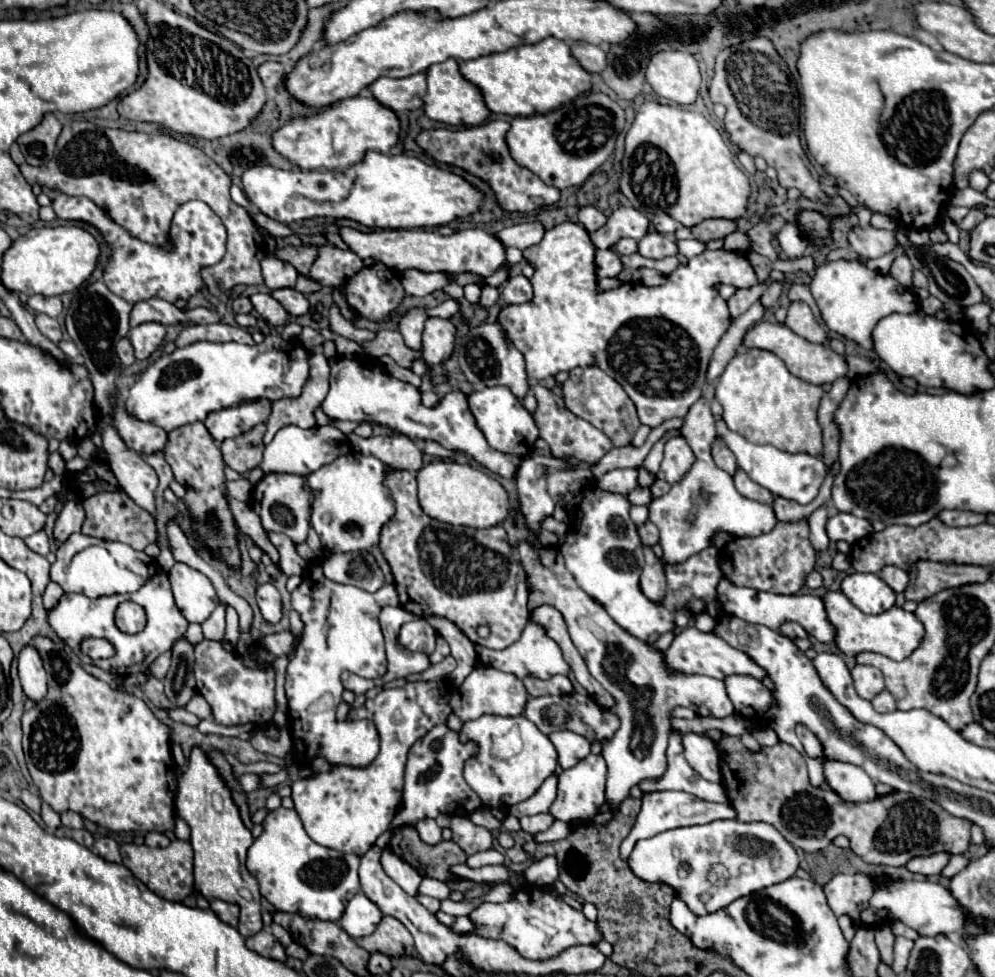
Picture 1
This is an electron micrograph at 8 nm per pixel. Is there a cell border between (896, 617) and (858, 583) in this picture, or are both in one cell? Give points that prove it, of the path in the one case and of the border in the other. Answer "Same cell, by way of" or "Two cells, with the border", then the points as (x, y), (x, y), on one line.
Two cells, with the border (840, 591), (865, 614), (883, 614), (883, 612), (894, 608), (894, 606)

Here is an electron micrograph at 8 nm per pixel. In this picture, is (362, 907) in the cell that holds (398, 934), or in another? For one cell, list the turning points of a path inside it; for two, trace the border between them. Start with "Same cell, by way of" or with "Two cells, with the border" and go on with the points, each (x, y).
Two cells, with the border (355, 939), (373, 934), (384, 915)

